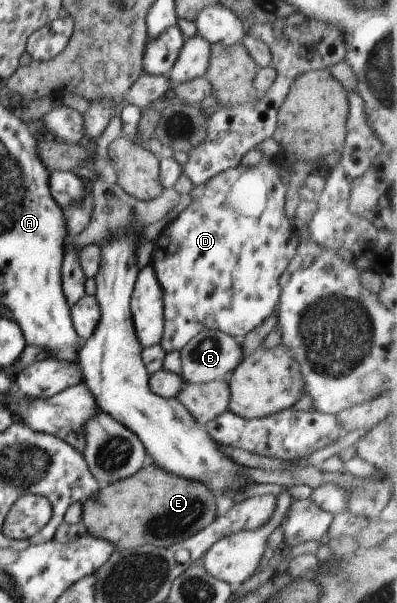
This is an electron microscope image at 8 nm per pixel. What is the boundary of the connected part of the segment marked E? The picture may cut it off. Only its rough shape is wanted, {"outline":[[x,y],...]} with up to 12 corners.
{"outline":[[156,465],[83,503],[118,549],[170,547],[217,518],[213,491]]}

